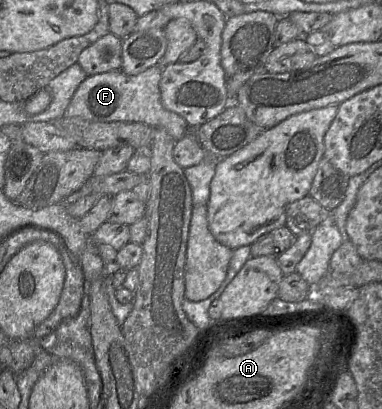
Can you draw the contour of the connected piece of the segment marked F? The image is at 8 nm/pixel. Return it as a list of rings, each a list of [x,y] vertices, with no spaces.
[[[155,65],[134,76],[126,75],[122,70],[88,76],[74,93],[64,116],[96,122],[145,123],[154,128],[166,129],[178,141],[188,133],[188,124],[183,117],[163,107],[160,91],[162,72],[162,66]]]

